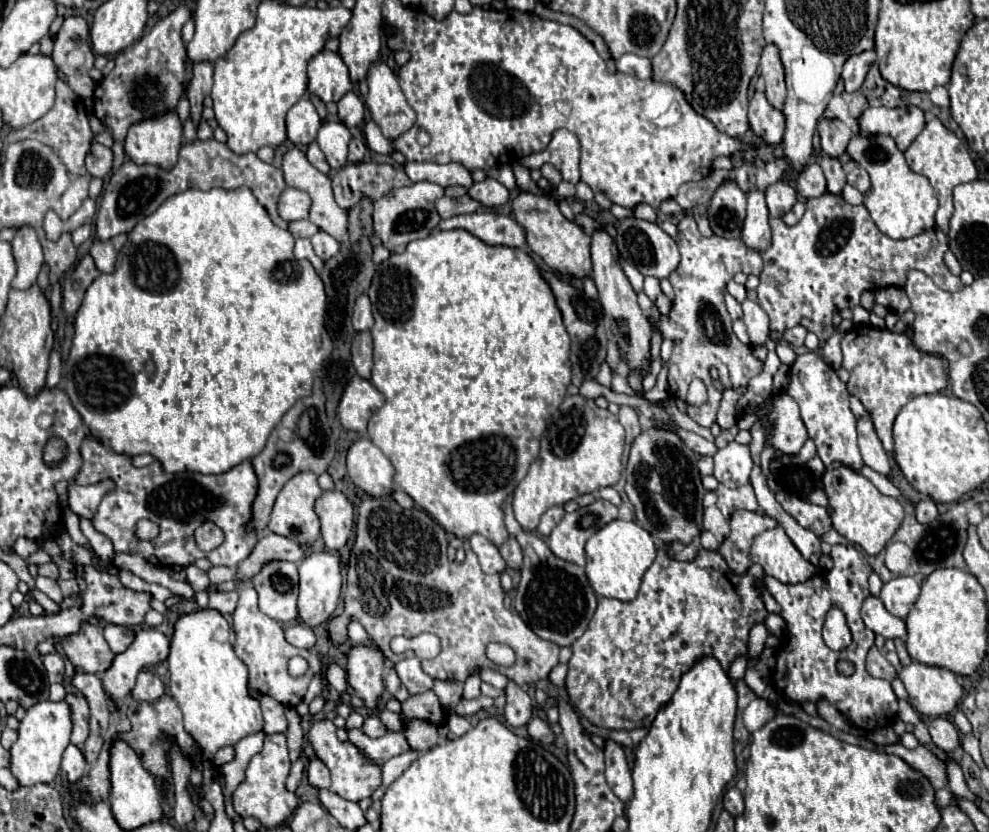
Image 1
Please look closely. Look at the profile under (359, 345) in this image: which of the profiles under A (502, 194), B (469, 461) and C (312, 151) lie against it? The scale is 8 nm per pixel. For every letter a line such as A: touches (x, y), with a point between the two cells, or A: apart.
A: apart
B: touches (372, 354)
C: apart

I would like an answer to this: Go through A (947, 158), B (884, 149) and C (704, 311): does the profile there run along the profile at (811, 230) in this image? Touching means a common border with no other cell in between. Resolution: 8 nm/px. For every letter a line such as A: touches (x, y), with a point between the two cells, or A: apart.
A: touches (941, 229)
B: touches (888, 235)
C: touches (762, 261)

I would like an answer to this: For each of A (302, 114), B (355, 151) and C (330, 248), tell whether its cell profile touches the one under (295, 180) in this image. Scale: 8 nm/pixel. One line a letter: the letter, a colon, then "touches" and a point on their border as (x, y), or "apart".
A: touches (296, 146)
B: apart
C: touches (329, 234)

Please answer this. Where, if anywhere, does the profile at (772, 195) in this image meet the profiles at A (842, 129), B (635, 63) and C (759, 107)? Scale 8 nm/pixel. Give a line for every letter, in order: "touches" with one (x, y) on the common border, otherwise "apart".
A: apart
B: apart
C: apart

